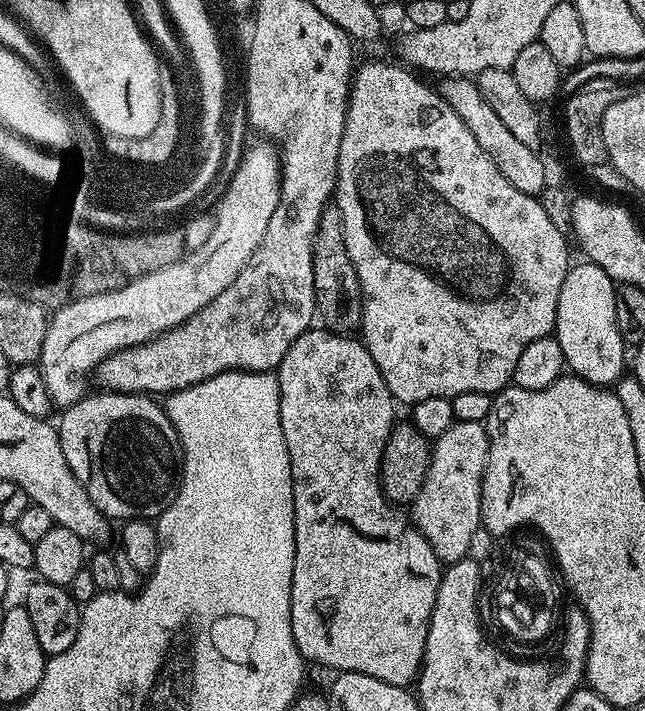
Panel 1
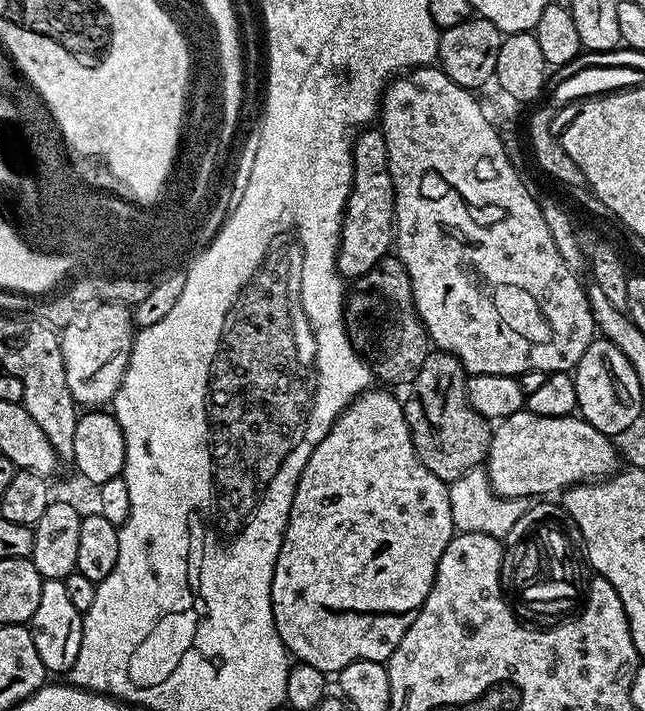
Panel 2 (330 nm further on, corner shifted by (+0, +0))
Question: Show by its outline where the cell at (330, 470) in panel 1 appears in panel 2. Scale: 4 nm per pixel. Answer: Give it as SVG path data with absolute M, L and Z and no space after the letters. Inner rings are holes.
M376 386L360 393L330 426L326 438L314 446L314 454L310 454L310 462L302 470L302 478L298 478L294 490L294 502L290 506L290 514L286 522L286 530L282 538L282 550L278 550L278 562L274 566L274 582L272 583L272 609L274 622L278 626L278 634L288 647L289 653L299 663L314 666L325 674L338 674L350 662L359 660L379 660L386 662L402 642L402 634L410 630L410 622L418 614L422 602L426 602L426 594L430 594L430 586L434 586L434 574L438 570L438 558L442 558L442 550L452 541L454 525L452 522L452 503L450 488L445 481L439 480L416 457L414 442L410 438L408 423L404 417L404 405L401 397L391 396L383 387Z

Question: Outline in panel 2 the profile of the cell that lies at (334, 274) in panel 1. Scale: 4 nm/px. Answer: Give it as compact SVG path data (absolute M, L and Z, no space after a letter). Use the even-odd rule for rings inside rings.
M395 254L383 256L369 272L351 281L344 297L344 328L353 350L368 363L377 381L408 386L422 370L430 351L428 331L414 306L410 274Z

